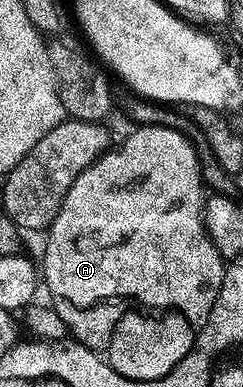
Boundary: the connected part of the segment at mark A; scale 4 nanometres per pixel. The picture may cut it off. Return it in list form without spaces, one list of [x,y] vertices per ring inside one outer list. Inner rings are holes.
[[[148,125],[138,126],[137,131],[133,131],[129,136],[126,137],[125,140],[122,141],[121,144],[116,147],[116,145],[110,146],[108,150],[105,150],[102,155],[98,156],[94,159],[93,163],[90,164],[89,167],[83,169],[82,172],[79,172],[75,177],[75,181],[72,185],[67,189],[67,193],[63,197],[63,201],[61,202],[61,208],[59,209],[59,213],[54,217],[53,223],[50,223],[47,228],[47,234],[49,236],[45,239],[45,256],[42,257],[41,261],[39,259],[39,267],[43,272],[43,287],[49,290],[49,295],[53,300],[51,300],[51,306],[54,310],[57,311],[59,317],[63,319],[68,327],[68,334],[72,336],[74,340],[78,343],[82,343],[84,346],[89,346],[92,351],[96,351],[98,353],[104,352],[106,348],[108,348],[109,342],[111,341],[111,333],[115,329],[115,325],[118,323],[120,319],[126,318],[127,311],[125,311],[125,307],[129,307],[132,303],[138,303],[138,308],[141,309],[152,309],[154,312],[160,313],[162,311],[178,311],[180,315],[183,317],[187,317],[187,321],[194,325],[200,325],[207,321],[207,317],[211,313],[211,309],[215,305],[215,301],[219,297],[219,289],[223,285],[223,277],[225,276],[225,269],[227,266],[226,260],[221,258],[221,254],[219,253],[219,249],[215,249],[215,245],[211,241],[211,237],[207,233],[207,229],[205,228],[205,200],[207,198],[207,188],[204,183],[201,182],[201,166],[199,165],[199,161],[197,160],[197,154],[195,153],[195,149],[190,145],[188,137],[186,135],[180,135],[178,131],[172,131],[171,129],[167,129],[166,127],[151,127]]]

